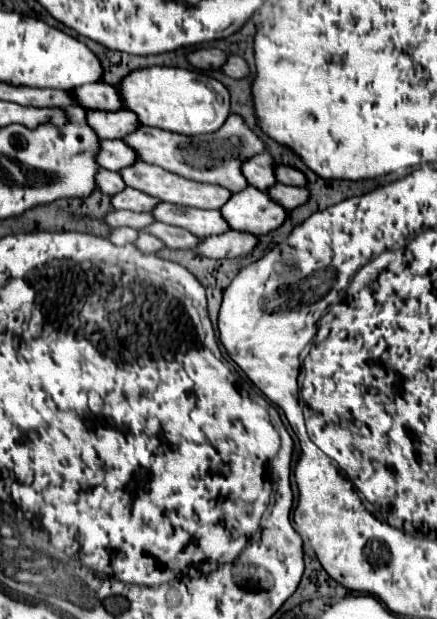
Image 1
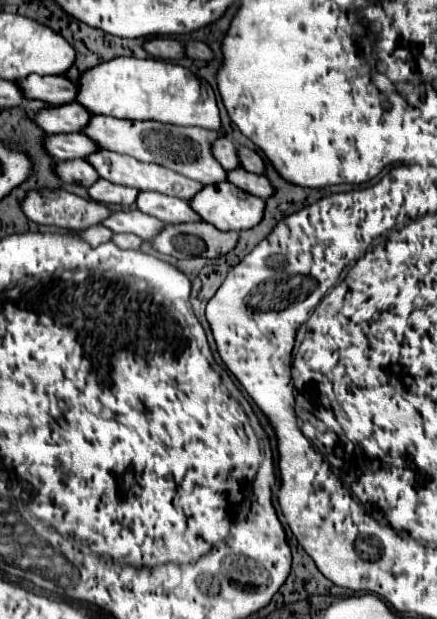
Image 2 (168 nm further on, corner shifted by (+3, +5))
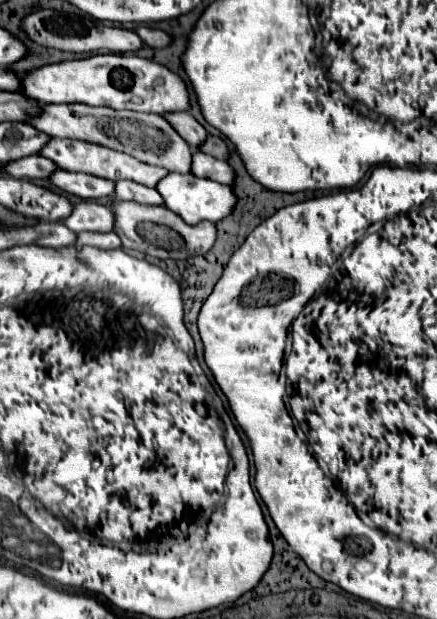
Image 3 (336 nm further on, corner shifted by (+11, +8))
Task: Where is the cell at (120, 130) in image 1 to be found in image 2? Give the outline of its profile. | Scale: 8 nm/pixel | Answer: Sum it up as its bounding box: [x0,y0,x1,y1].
[34,103,94,133]

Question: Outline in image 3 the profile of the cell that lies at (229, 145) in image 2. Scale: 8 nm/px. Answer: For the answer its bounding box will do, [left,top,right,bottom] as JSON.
[164,112,206,150]

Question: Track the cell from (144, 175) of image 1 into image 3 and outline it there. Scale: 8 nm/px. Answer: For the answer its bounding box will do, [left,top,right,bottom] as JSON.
[38,138,168,188]

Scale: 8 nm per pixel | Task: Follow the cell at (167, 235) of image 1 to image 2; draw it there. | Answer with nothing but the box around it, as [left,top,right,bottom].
[104,209,164,241]

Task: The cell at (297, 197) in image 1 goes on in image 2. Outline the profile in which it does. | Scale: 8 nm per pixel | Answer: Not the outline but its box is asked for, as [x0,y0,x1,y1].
[228,169,274,199]

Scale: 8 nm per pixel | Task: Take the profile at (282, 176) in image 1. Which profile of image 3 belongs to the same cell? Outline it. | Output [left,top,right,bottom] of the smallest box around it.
[198,136,228,160]

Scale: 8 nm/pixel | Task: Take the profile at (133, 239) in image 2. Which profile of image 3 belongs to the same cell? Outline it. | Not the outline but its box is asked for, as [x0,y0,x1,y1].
[74,232,120,250]

